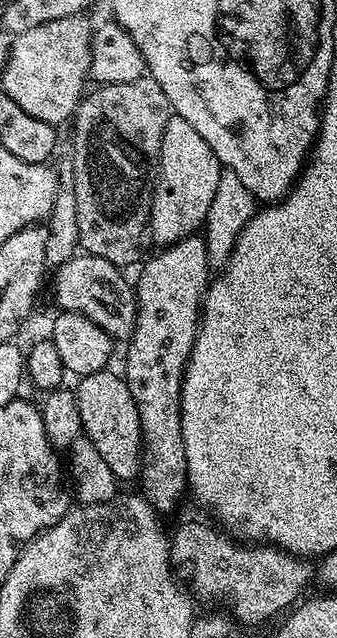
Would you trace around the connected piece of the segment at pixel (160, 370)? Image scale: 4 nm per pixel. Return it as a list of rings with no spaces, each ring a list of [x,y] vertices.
[[[200,234],[161,247],[157,252],[160,253],[153,260],[143,261],[140,277],[134,280],[136,328],[126,344],[128,353],[124,356],[122,375],[138,406],[144,438],[178,438],[178,432],[182,432],[180,395],[184,371],[200,328],[210,267],[205,237]]]

